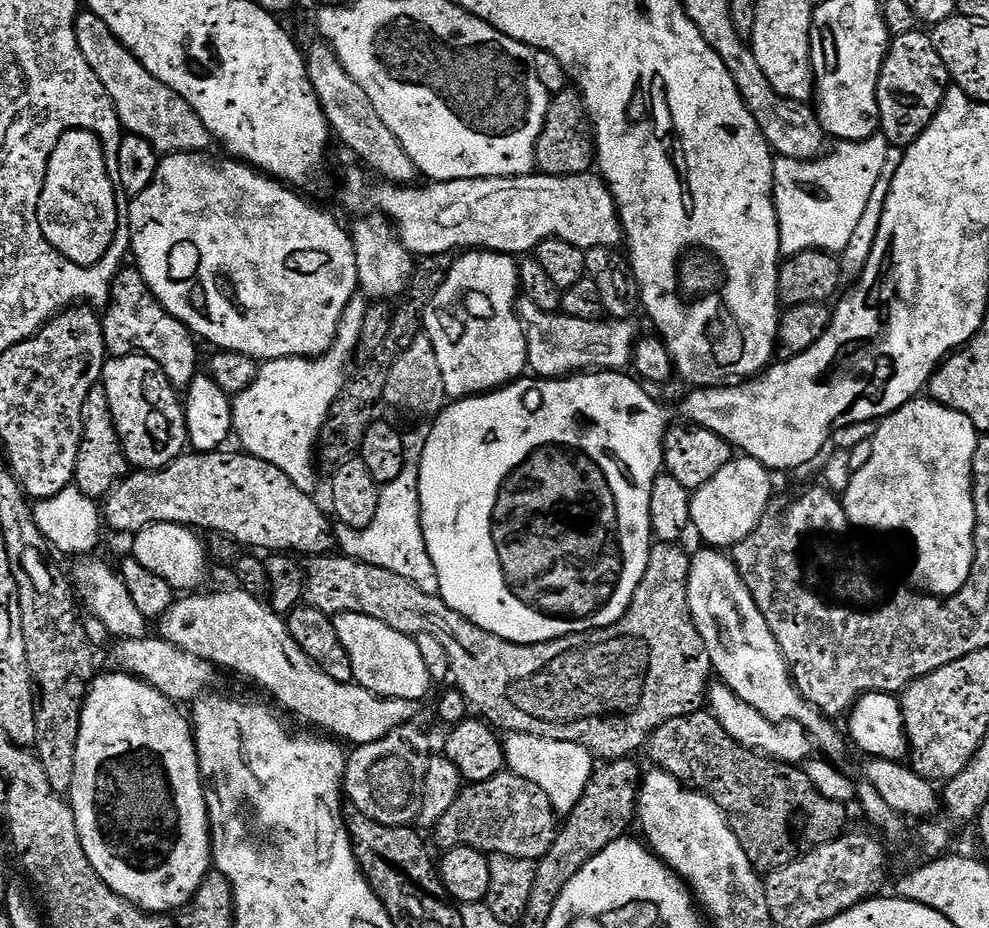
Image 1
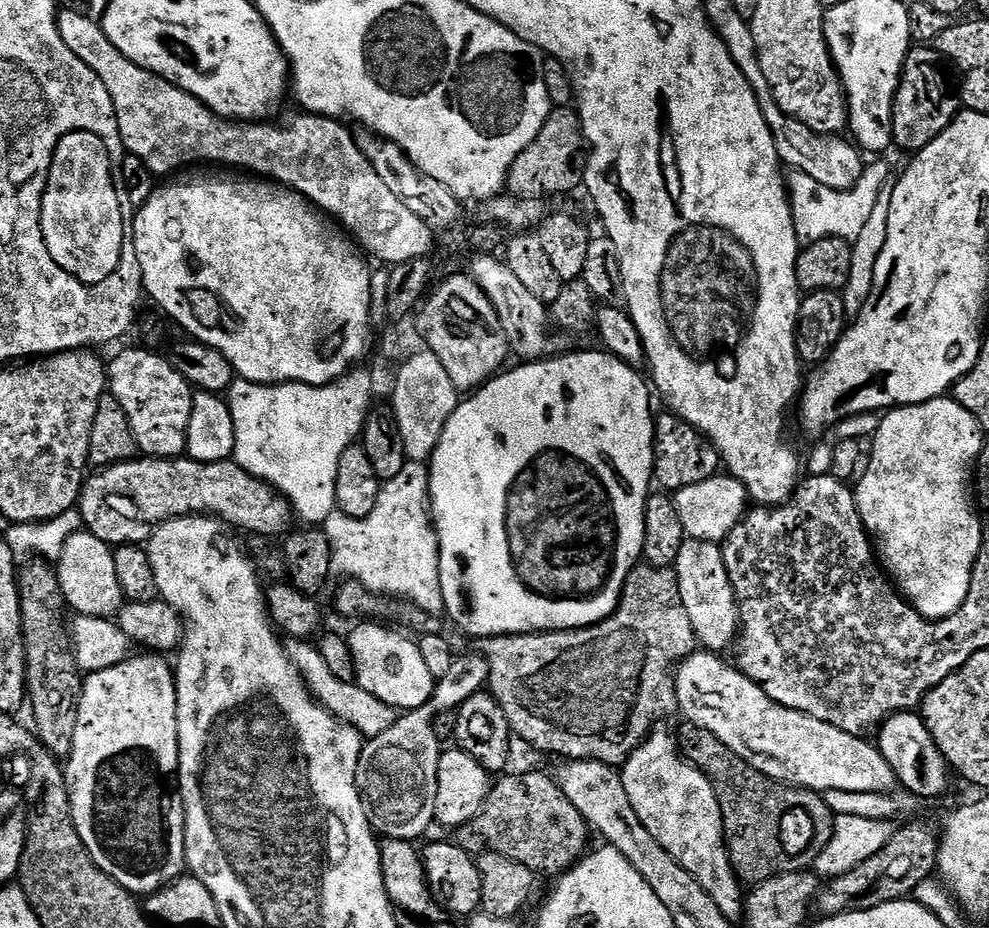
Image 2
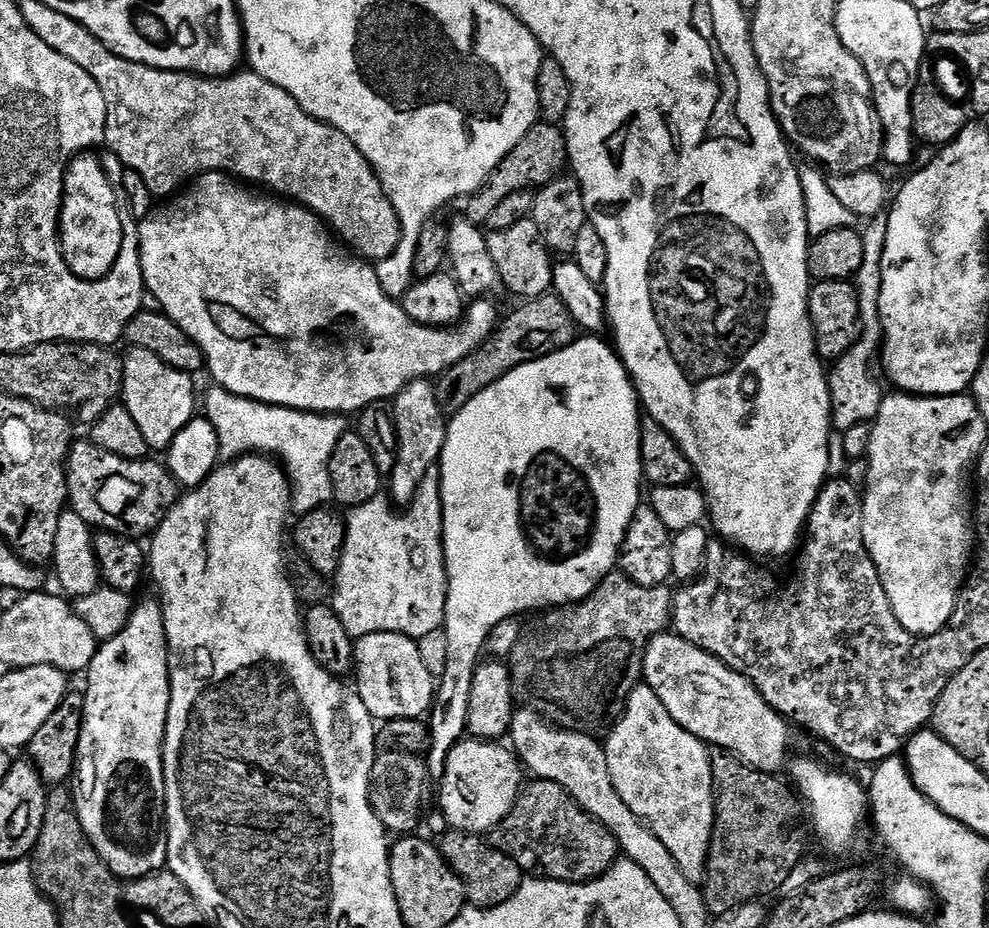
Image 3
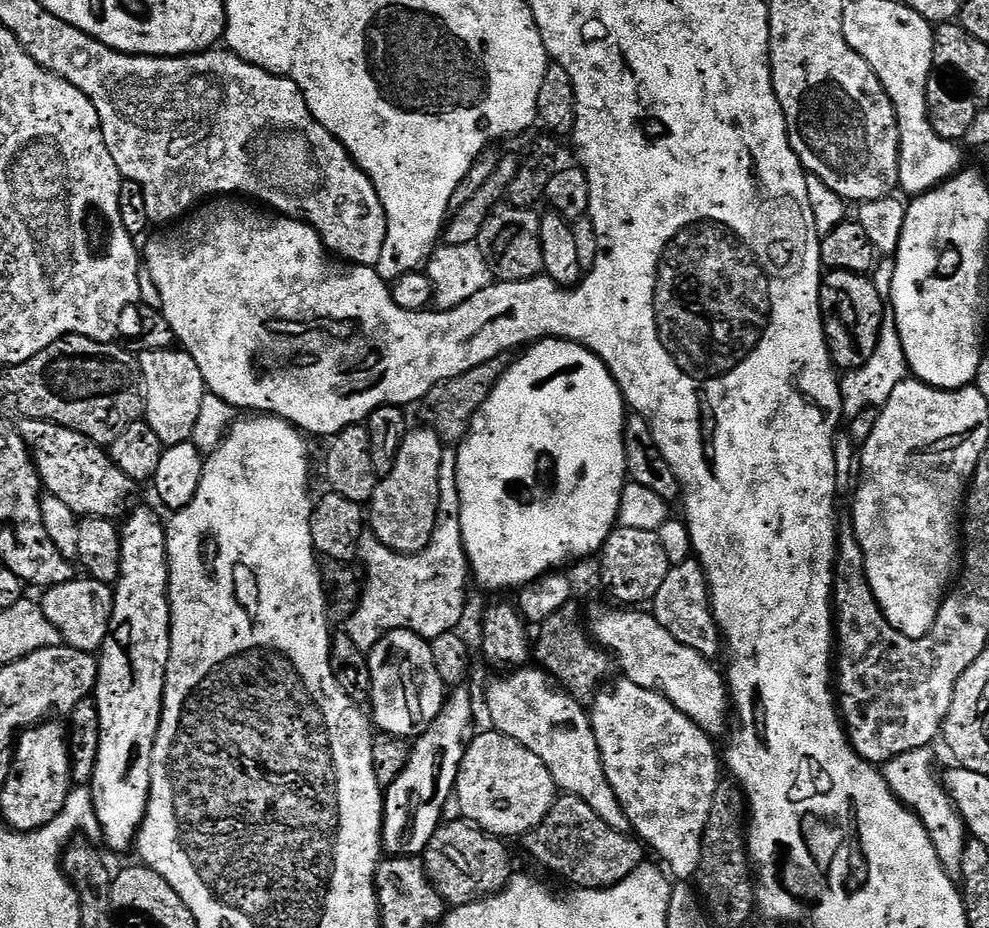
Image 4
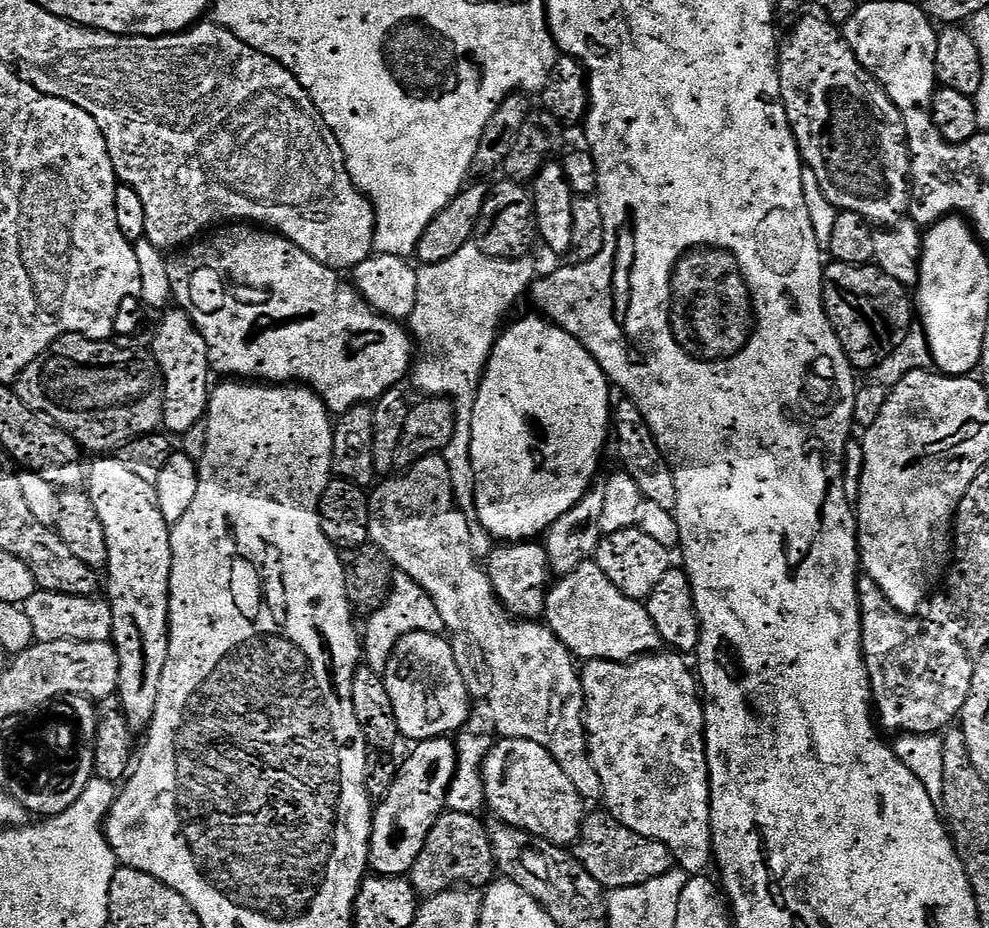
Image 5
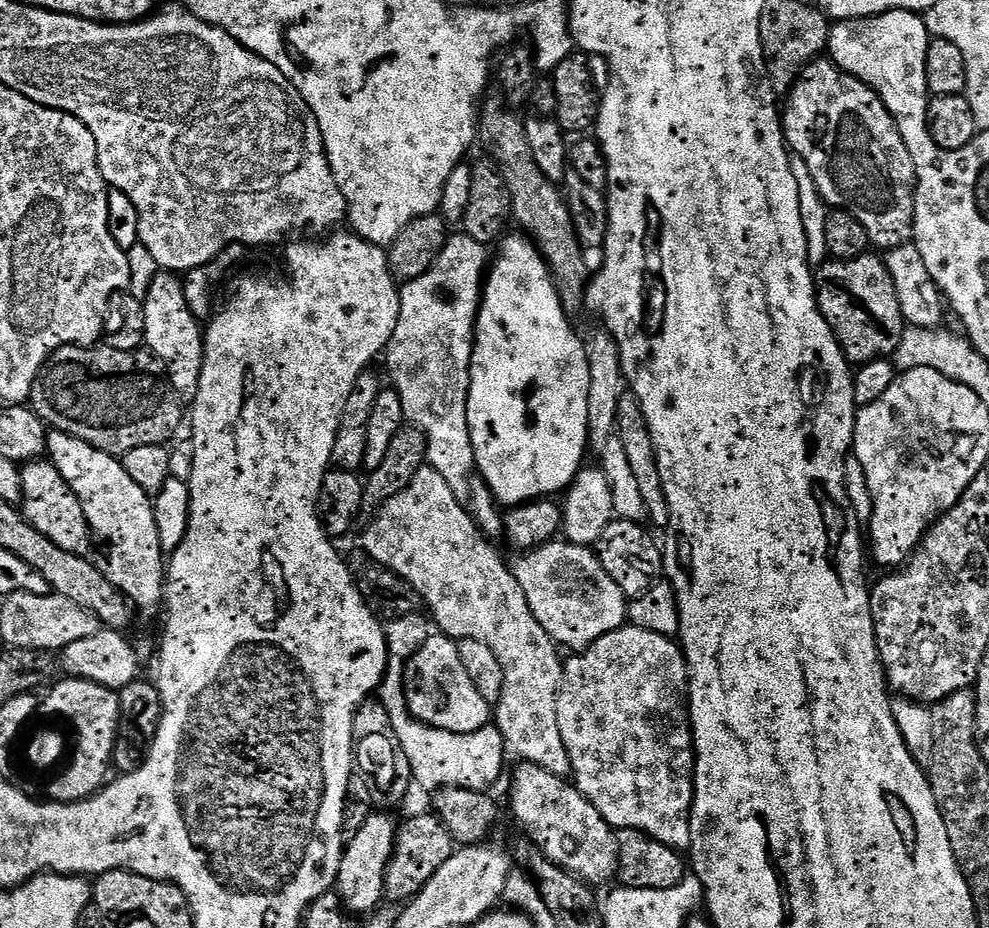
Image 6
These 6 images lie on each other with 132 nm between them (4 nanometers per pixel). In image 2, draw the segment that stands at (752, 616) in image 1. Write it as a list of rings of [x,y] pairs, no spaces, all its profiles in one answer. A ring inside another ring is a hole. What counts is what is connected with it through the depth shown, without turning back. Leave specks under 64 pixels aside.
[[[685,539],[684,545],[678,550],[674,571],[678,578],[678,590],[682,594],[682,606],[686,606],[686,614],[690,614],[690,626],[694,626],[697,641],[713,654],[723,653],[723,648],[731,649],[741,631],[740,610],[727,576],[721,545],[714,540]]]

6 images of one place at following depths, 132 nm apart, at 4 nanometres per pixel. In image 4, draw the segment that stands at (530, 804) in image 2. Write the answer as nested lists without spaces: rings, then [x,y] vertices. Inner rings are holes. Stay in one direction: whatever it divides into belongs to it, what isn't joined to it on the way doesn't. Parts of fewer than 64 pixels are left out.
[[[567,794],[557,795],[546,818],[542,818],[542,822],[538,822],[538,826],[534,826],[534,830],[524,833],[522,843],[524,843],[525,850],[546,871],[553,872],[554,875],[561,876],[564,880],[569,880],[577,889],[614,886],[618,882],[630,878],[630,874],[634,874],[634,870],[638,870],[638,866],[645,863],[646,860],[645,845],[635,835],[614,830],[614,826],[602,822],[602,818],[598,818],[598,814],[594,814],[594,810],[590,810],[590,806],[586,806],[586,802],[582,802],[582,798]]]

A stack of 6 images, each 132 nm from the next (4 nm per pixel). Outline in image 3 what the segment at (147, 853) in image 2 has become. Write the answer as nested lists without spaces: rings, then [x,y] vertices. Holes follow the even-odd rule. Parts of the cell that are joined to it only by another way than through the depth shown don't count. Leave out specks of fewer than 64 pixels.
[[[159,599],[144,600],[135,605],[132,610],[132,617],[128,619],[128,625],[114,638],[103,641],[97,647],[92,665],[86,670],[88,676],[88,692],[83,693],[84,698],[84,725],[78,744],[76,755],[76,771],[74,773],[74,795],[76,797],[76,809],[78,818],[82,822],[82,830],[90,838],[94,850],[106,862],[106,866],[121,881],[127,882],[137,880],[143,876],[149,876],[155,872],[165,871],[168,863],[168,830],[164,819],[166,810],[166,778],[164,777],[164,735],[166,734],[166,722],[170,710],[170,682],[168,681],[168,639],[166,638],[166,626],[164,625],[164,609],[161,608]]]

